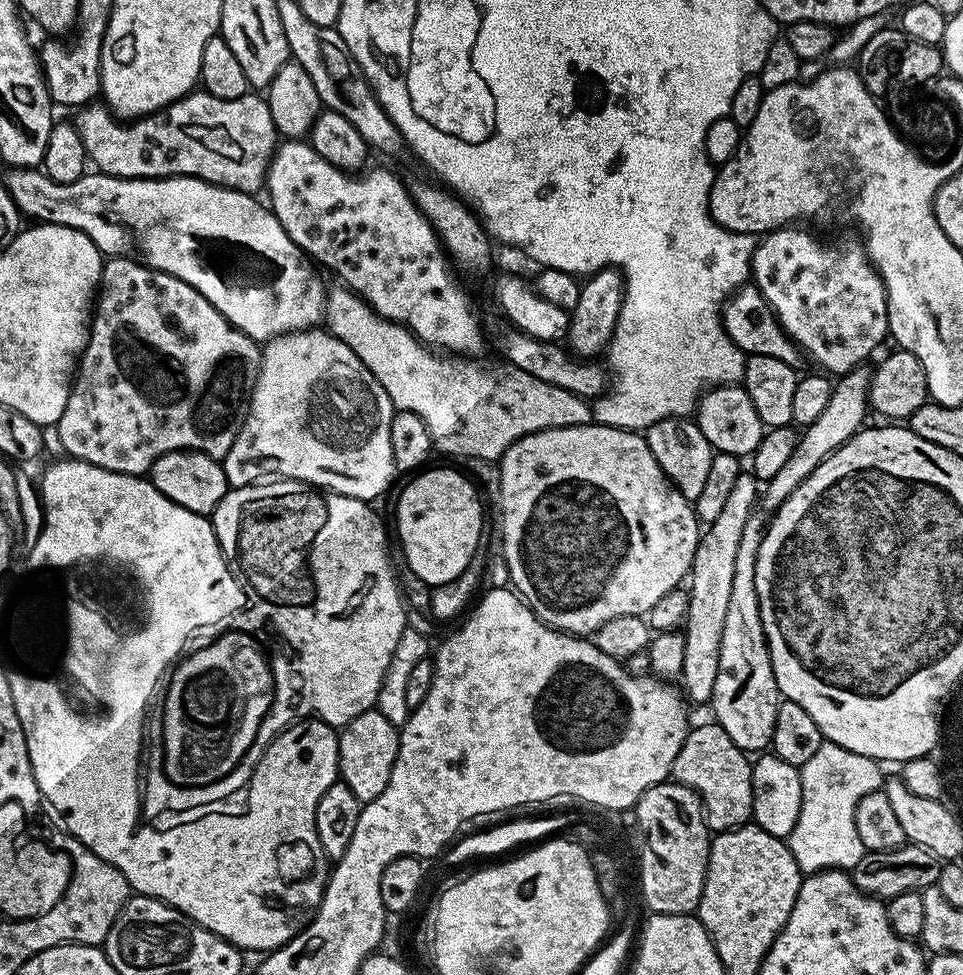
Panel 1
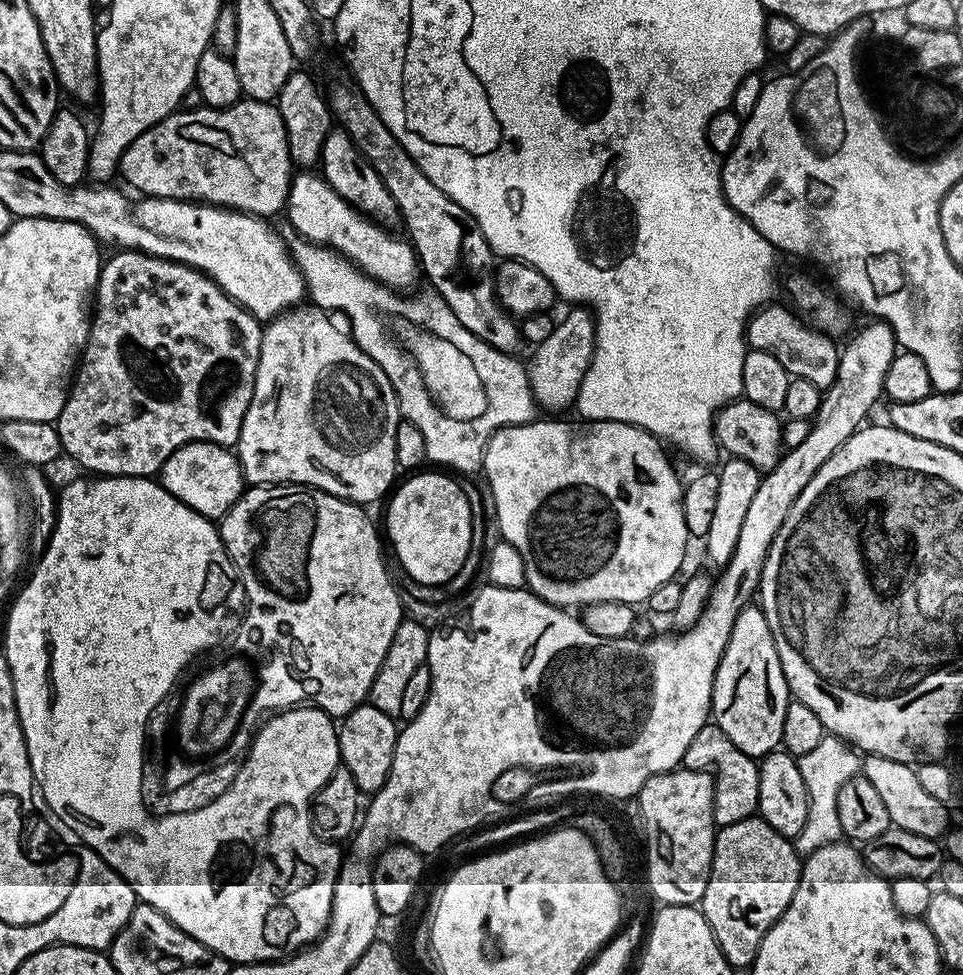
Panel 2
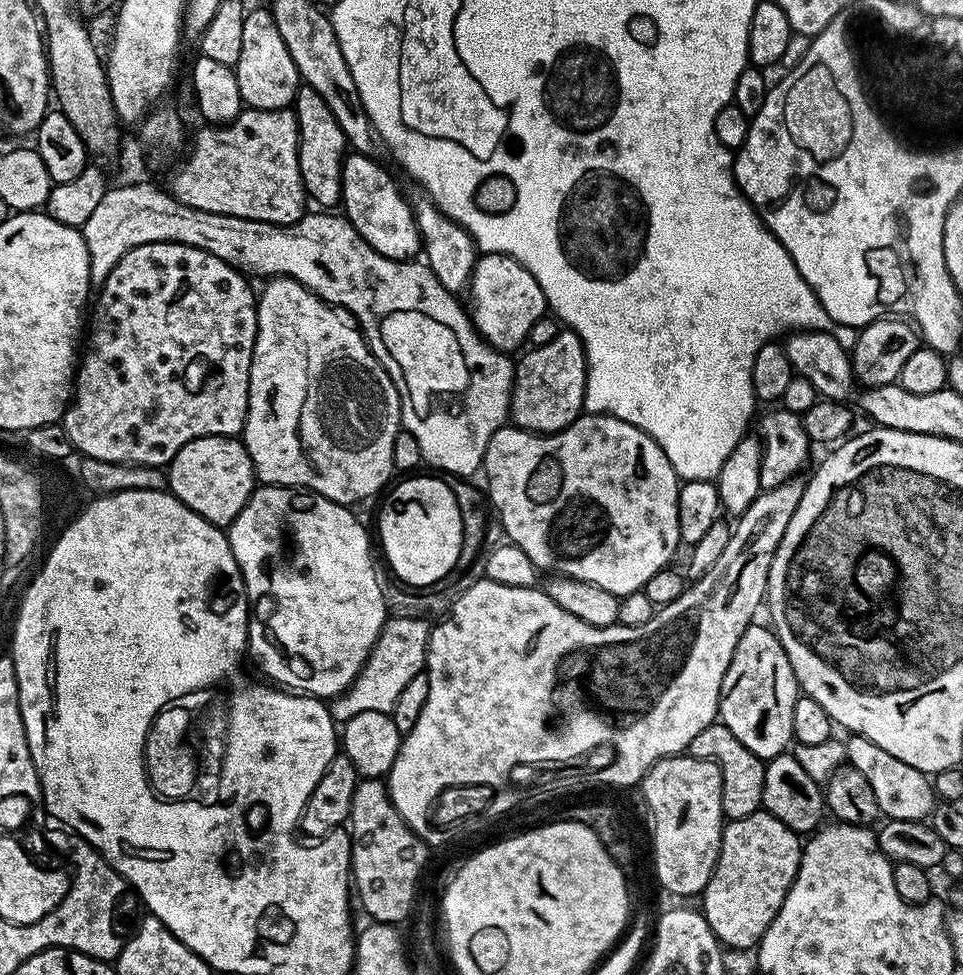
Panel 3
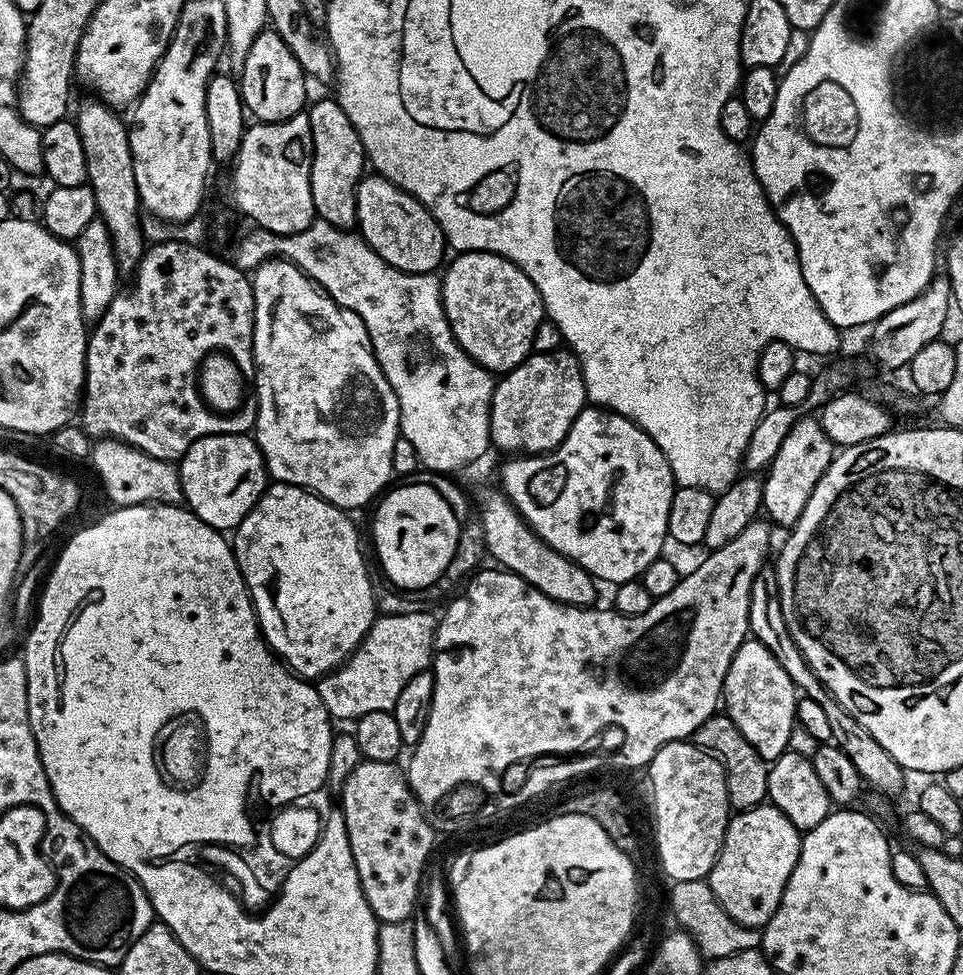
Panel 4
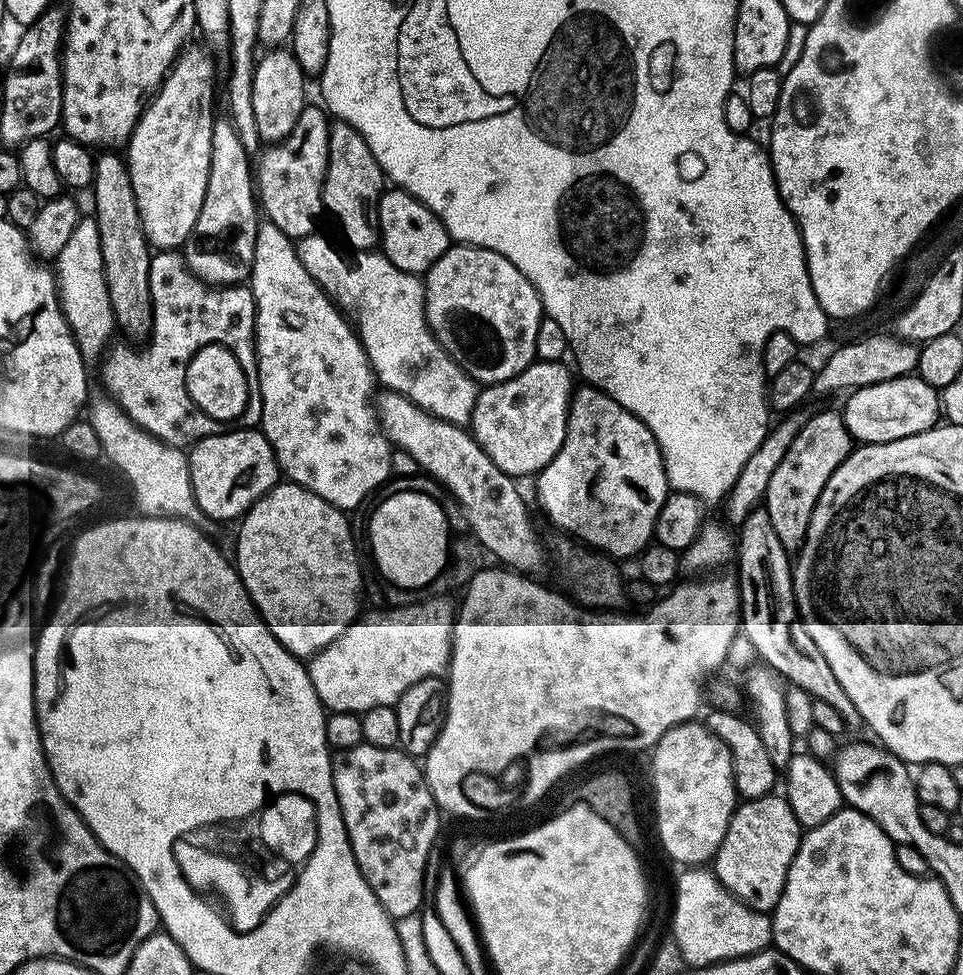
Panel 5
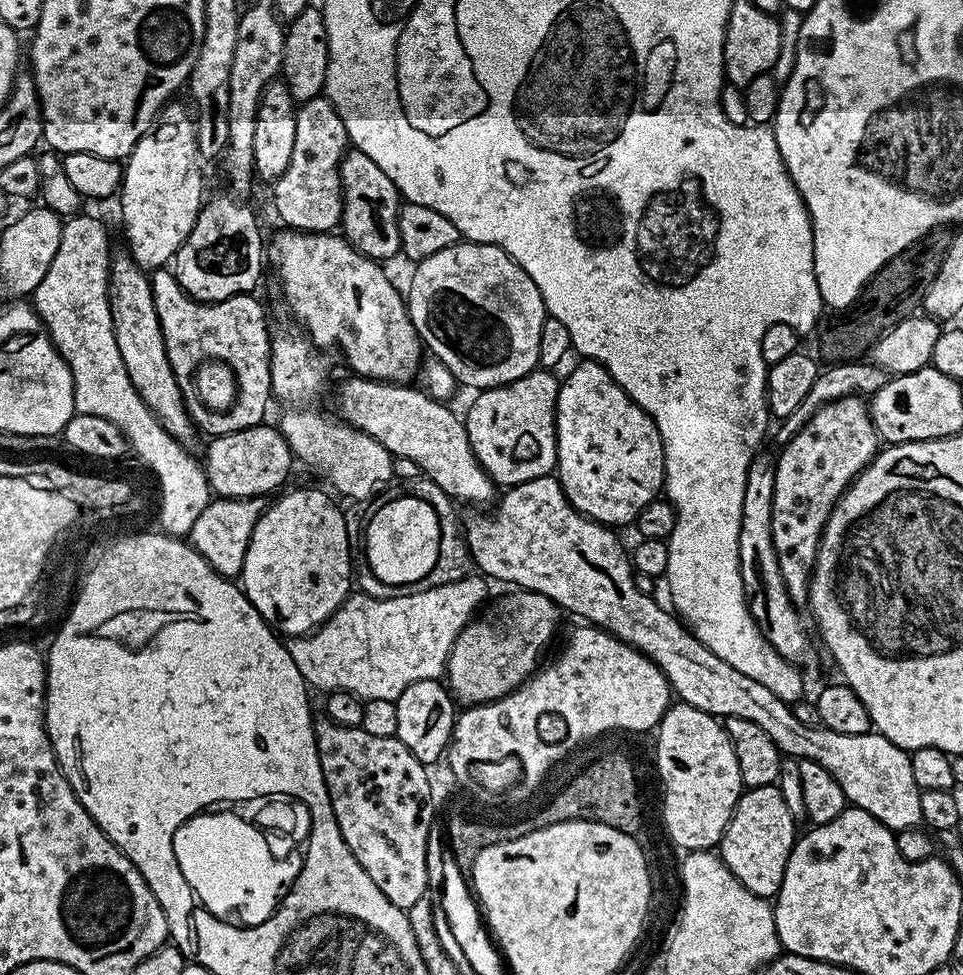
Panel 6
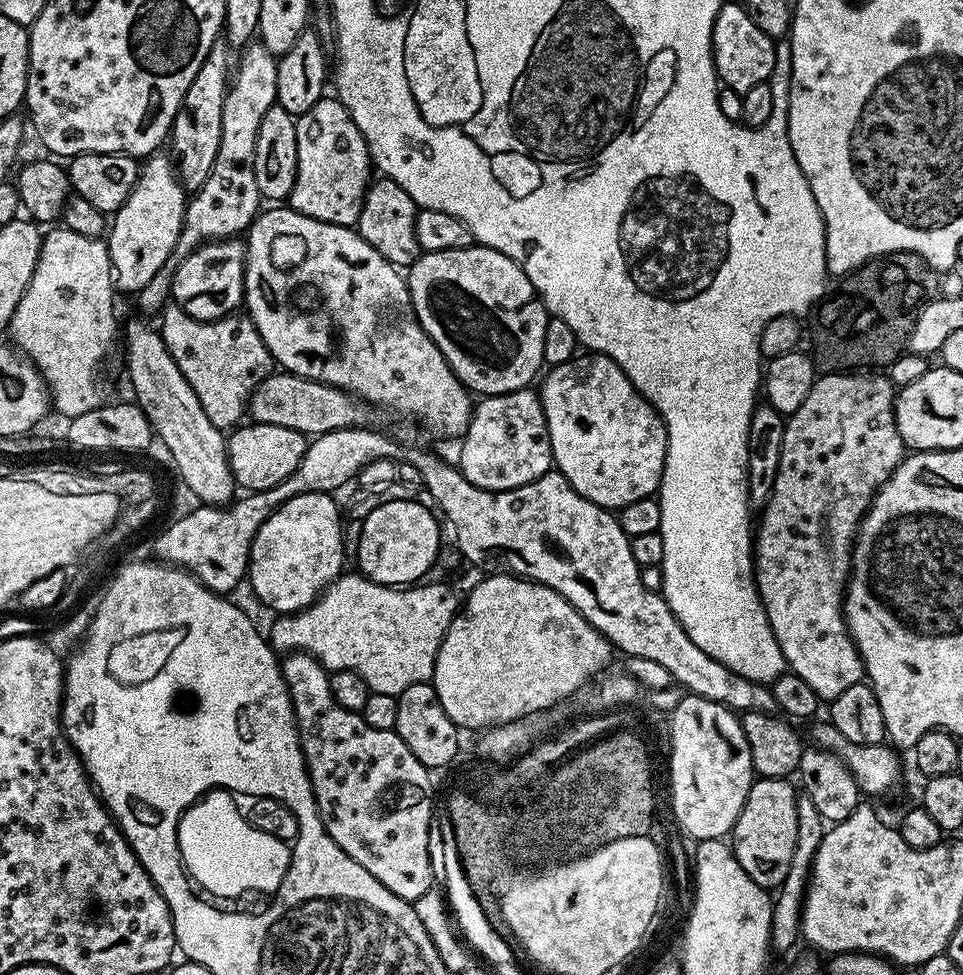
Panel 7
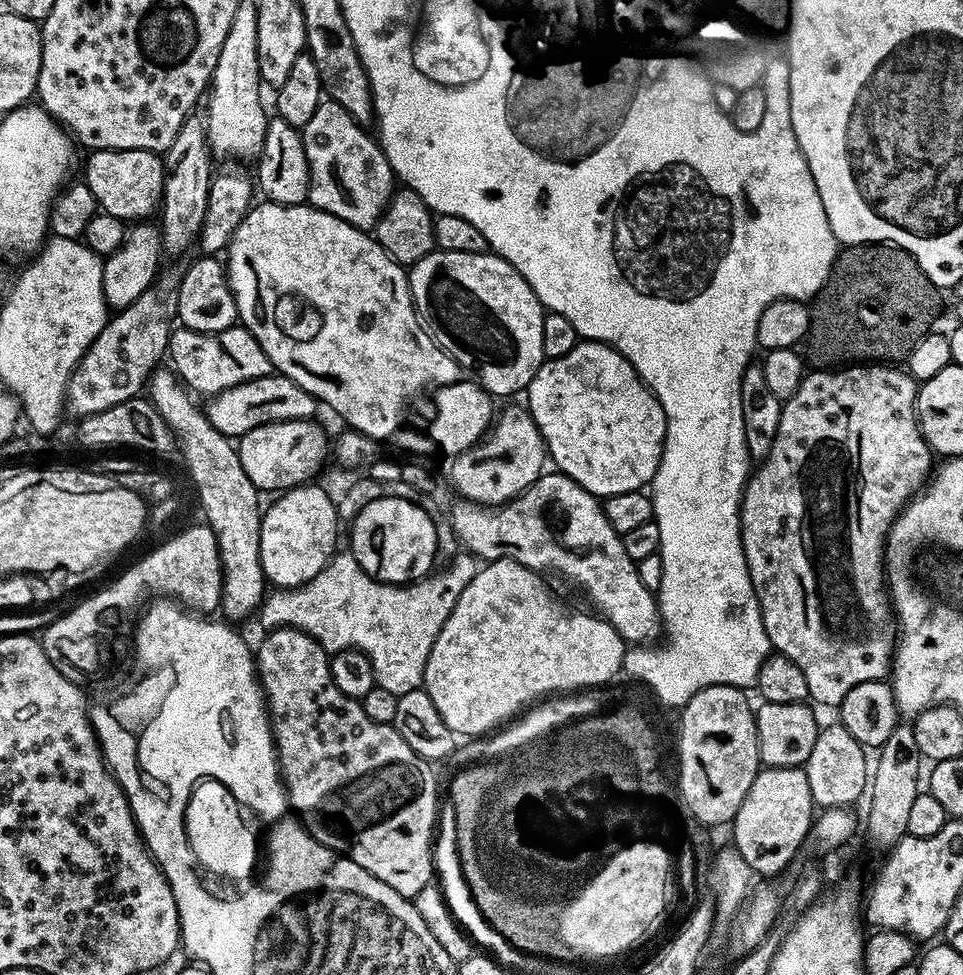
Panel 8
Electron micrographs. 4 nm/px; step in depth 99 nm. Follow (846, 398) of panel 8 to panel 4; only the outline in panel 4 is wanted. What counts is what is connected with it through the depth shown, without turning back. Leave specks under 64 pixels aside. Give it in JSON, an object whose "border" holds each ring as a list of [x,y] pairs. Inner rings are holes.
{"border":[[[812,414],[801,415],[782,446],[778,446],[778,454],[774,454],[763,477],[763,511],[773,525],[781,524],[784,530],[790,530],[802,518],[802,510],[806,510],[806,502],[810,502],[810,494],[814,494],[814,486],[830,466],[833,455],[834,445],[823,432],[819,419]]]}

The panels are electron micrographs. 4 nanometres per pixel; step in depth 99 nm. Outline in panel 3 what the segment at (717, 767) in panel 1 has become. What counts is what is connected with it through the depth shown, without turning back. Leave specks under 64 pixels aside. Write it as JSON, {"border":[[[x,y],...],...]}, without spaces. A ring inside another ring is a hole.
{"border":[[[714,722],[706,726],[698,734],[698,738],[690,742],[686,752],[694,758],[709,760],[719,766],[722,774],[722,810],[725,821],[746,818],[750,814],[761,811],[762,786],[766,782],[765,761],[755,756],[750,750],[746,750],[746,746],[742,746],[742,742],[738,742],[738,738],[730,734],[725,724]]]}

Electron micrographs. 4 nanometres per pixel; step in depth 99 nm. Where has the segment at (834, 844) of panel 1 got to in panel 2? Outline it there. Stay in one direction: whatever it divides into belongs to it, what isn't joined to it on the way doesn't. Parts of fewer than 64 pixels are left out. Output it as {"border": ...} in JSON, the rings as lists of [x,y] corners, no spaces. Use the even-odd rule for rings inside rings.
{"border":[[[826,734],[822,742],[818,742],[815,750],[798,757],[802,770],[802,782],[806,782],[806,794],[810,802],[810,810],[806,810],[806,826],[802,826],[802,834],[794,837],[797,853],[807,854],[827,844],[837,843],[842,833],[838,822],[838,790],[850,782],[850,778],[861,775],[862,756],[848,741],[839,736]]]}

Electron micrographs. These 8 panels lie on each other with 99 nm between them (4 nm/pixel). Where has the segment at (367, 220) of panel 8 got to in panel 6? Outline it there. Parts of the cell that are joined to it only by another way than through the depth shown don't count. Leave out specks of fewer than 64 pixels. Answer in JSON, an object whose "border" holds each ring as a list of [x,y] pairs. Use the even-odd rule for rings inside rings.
{"border":[[[327,98],[306,100],[297,107],[294,154],[290,154],[290,164],[286,166],[284,173],[271,185],[272,204],[284,223],[281,225],[297,232],[332,232],[341,227],[344,195],[340,192],[340,162],[349,148],[346,126],[336,113],[336,107]]]}

